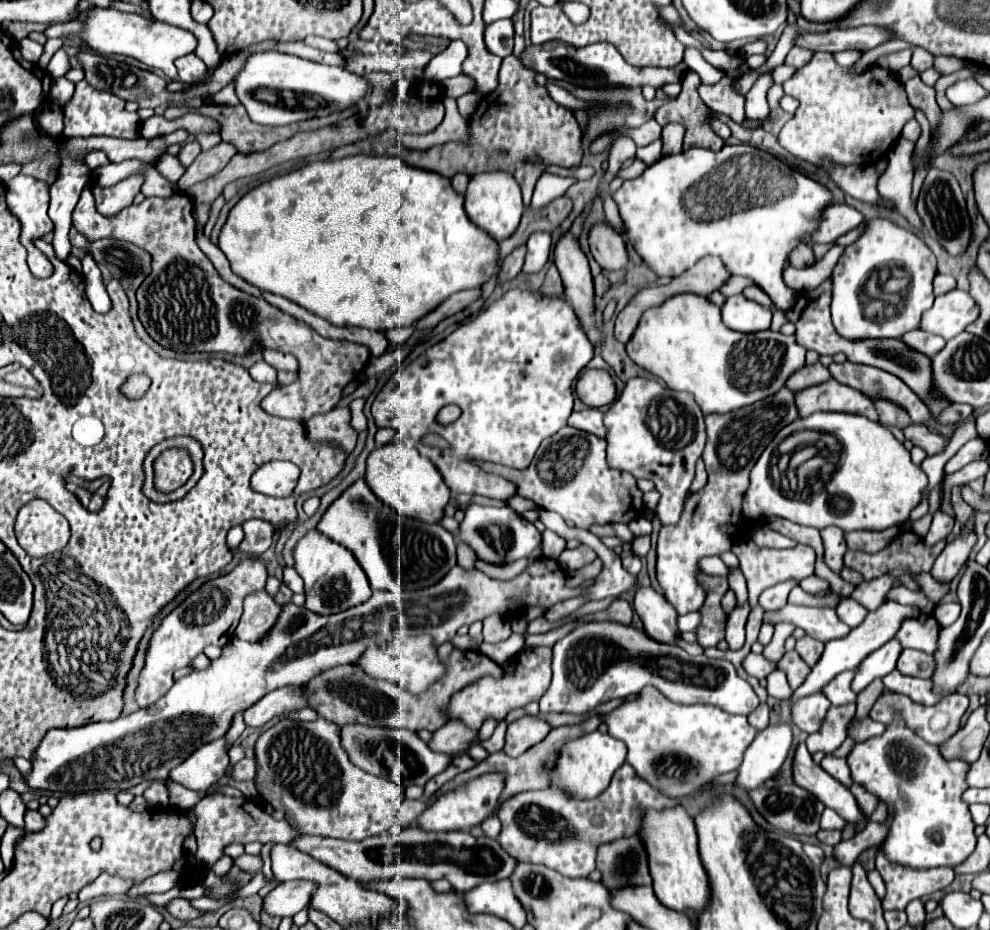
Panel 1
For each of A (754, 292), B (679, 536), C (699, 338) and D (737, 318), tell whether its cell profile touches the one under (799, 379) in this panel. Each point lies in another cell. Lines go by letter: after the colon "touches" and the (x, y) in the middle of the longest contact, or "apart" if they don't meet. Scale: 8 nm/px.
A: apart
B: touches (790, 389)
C: touches (794, 373)
D: apart

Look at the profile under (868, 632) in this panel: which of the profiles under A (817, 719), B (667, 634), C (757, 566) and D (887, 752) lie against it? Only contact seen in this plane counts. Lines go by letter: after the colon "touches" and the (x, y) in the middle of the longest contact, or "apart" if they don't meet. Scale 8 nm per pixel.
A: touches (806, 696)
B: apart
C: apart
D: apart

